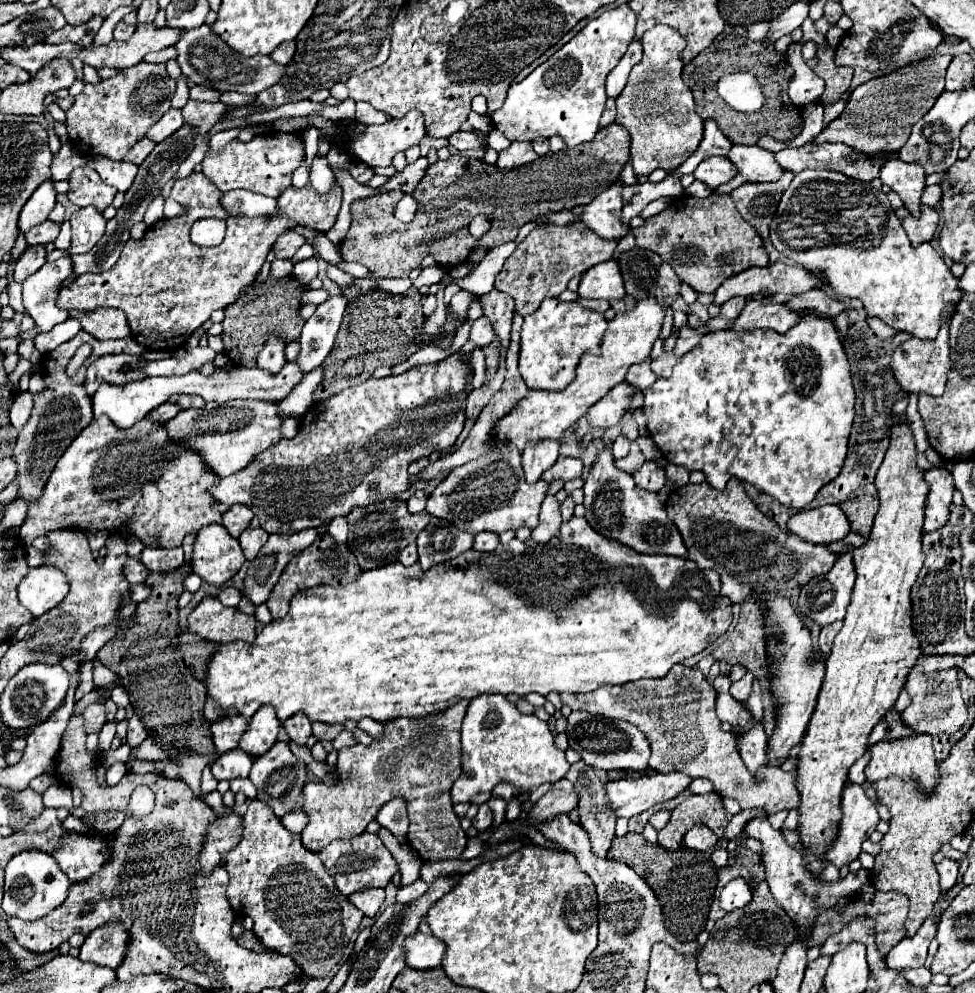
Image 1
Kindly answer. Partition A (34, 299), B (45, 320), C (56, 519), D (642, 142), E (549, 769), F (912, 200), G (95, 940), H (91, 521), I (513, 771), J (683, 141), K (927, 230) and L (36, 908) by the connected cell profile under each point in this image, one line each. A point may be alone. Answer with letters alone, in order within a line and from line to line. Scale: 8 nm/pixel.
A B
C H
D J
E I
F
G
K
L

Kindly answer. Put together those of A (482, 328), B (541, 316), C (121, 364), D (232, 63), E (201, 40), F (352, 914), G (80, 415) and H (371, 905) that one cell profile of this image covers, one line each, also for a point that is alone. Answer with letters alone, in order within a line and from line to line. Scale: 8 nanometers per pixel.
A
B
C
D E
F
G
H

